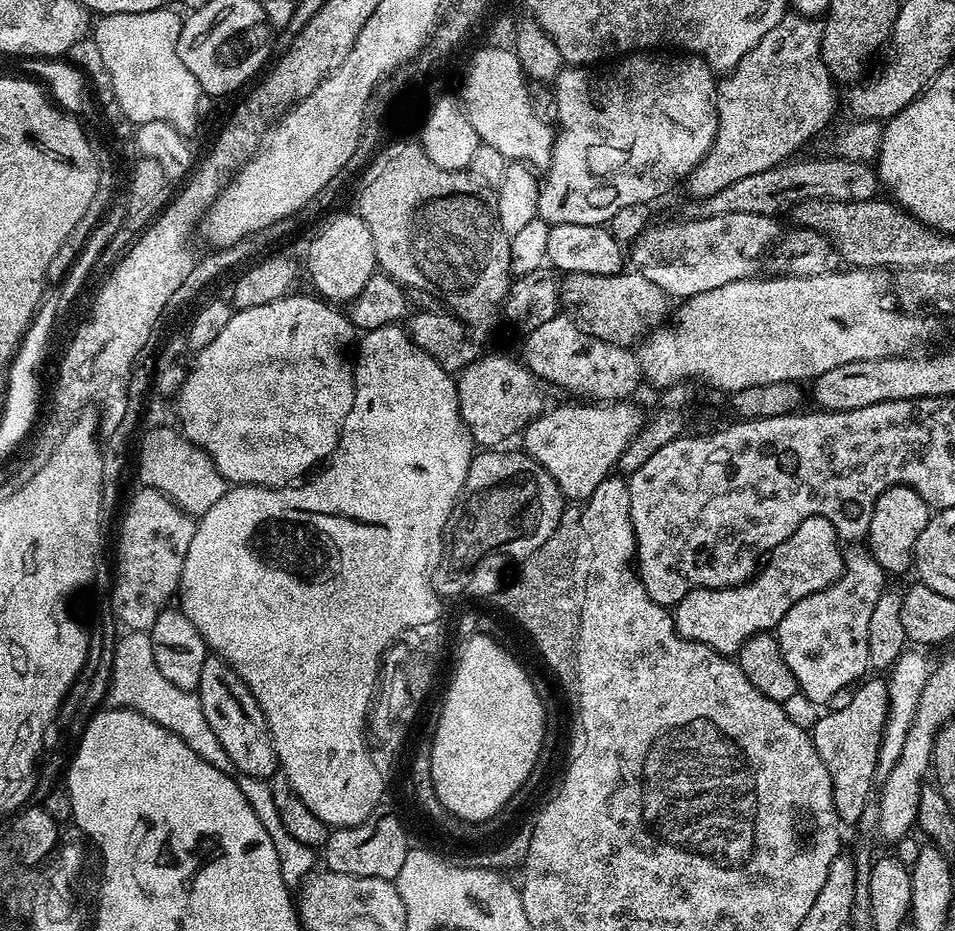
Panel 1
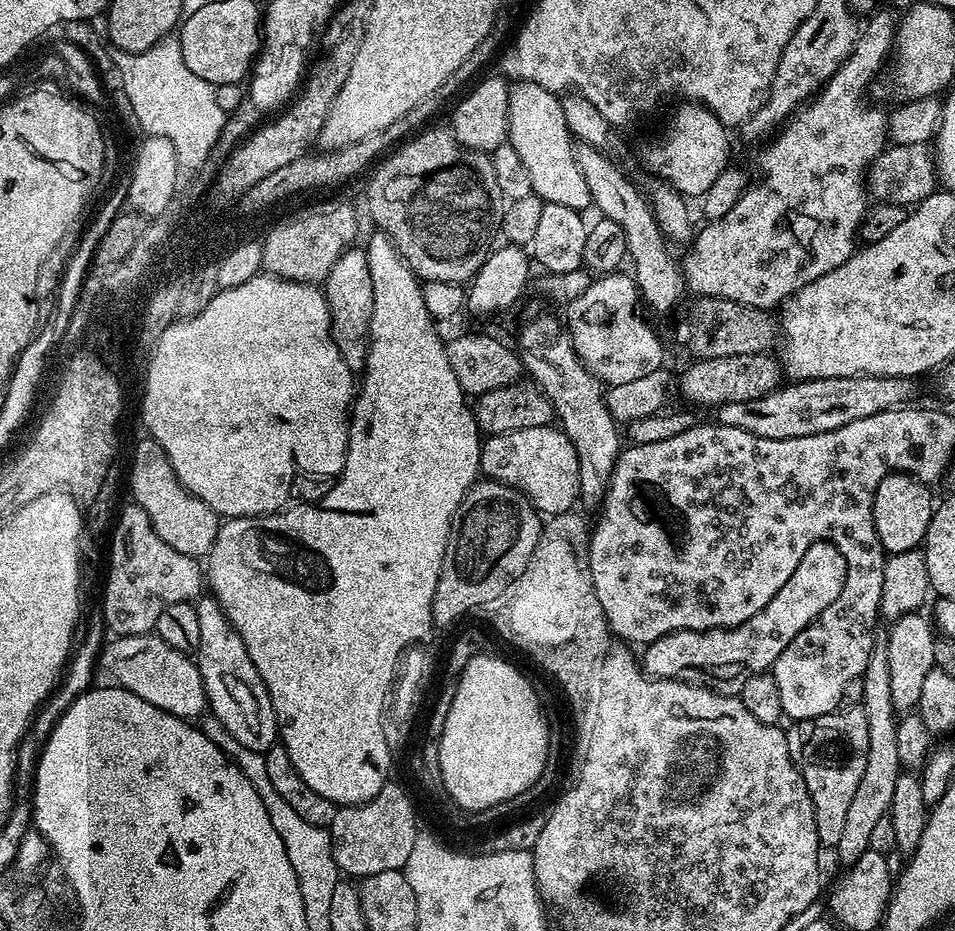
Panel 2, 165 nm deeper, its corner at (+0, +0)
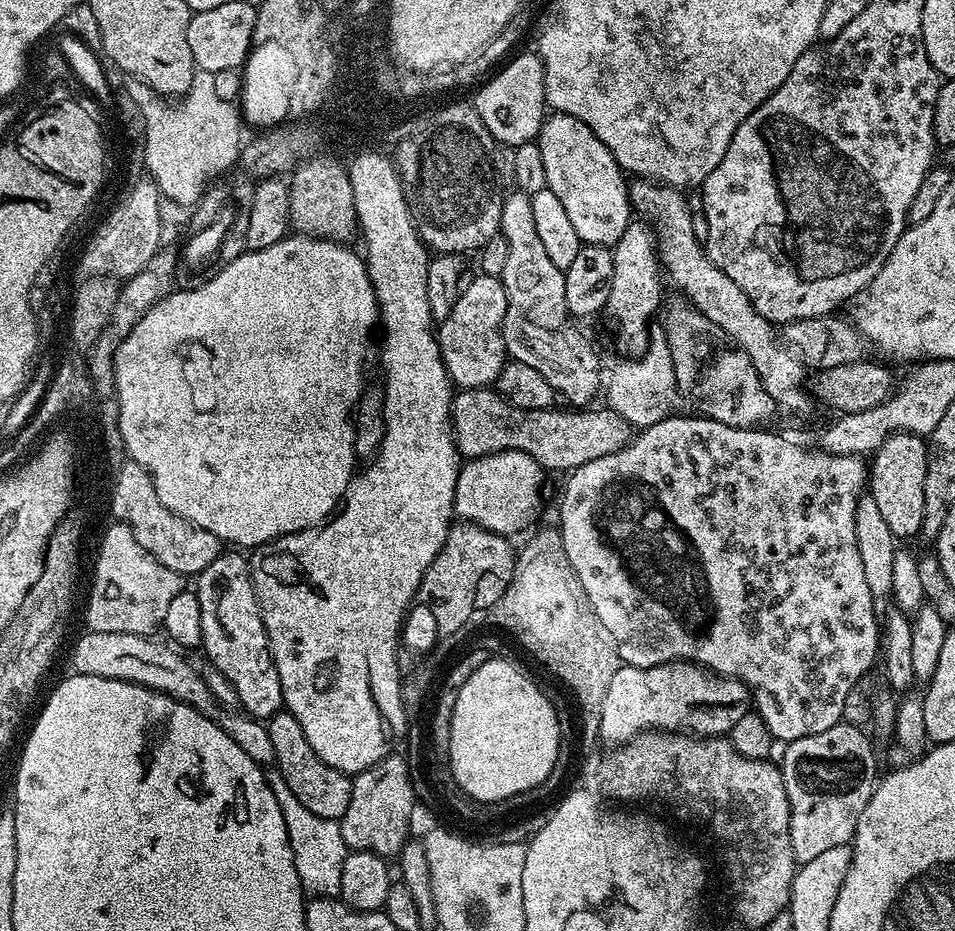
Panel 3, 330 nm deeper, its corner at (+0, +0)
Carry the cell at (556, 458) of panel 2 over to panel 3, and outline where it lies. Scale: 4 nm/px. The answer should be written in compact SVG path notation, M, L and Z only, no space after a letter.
M502 450L485 456L474 456L461 467L458 482L454 490L454 512L461 521L477 524L500 536L515 537L515 532L528 528L536 520L540 510L540 491L544 488L546 469L541 466L530 454L522 450Z

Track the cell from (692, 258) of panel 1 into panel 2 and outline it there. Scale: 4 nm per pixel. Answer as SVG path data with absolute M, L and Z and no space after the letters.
M876 10L867 17L868 25L863 25L862 31L857 35L856 42L852 46L851 54L842 62L842 66L838 66L838 70L824 84L824 87L808 101L807 104L800 105L787 120L784 121L782 127L767 141L768 144L760 152L760 181L753 183L748 191L738 198L738 202L734 202L734 210L730 210L730 214L726 214L722 218L705 223L704 229L695 233L694 239L691 241L688 253L682 259L682 271L684 274L684 283L689 293L696 296L721 296L727 300L733 300L739 304L746 306L754 306L765 310L775 309L784 303L785 300L798 290L802 290L802 286L806 286L810 282L814 282L814 278L822 278L822 274L826 274L830 270L834 270L838 266L842 266L842 262L846 262L852 253L858 248L858 233L860 231L860 223L864 220L864 213L870 207L870 197L866 187L866 173L868 165L874 163L878 158L878 154L883 152L888 140L888 118L885 109L875 108L874 105L868 104L868 87L881 75L882 69L885 67L886 61L891 57L892 45L896 43L896 25L897 17L891 16L888 12L880 12Z

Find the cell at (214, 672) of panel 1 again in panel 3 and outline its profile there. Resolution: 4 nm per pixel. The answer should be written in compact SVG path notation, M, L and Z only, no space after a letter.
M224 550L206 570L195 577L194 591L198 598L198 606L202 606L202 652L208 655L208 664L217 668L232 683L239 703L245 704L247 715L261 722L267 722L275 712L284 708L282 682L278 678L278 670L272 661L272 651L268 645L266 626L262 622L262 614L258 606L256 591L252 585L252 569L249 561L239 556L236 550Z

